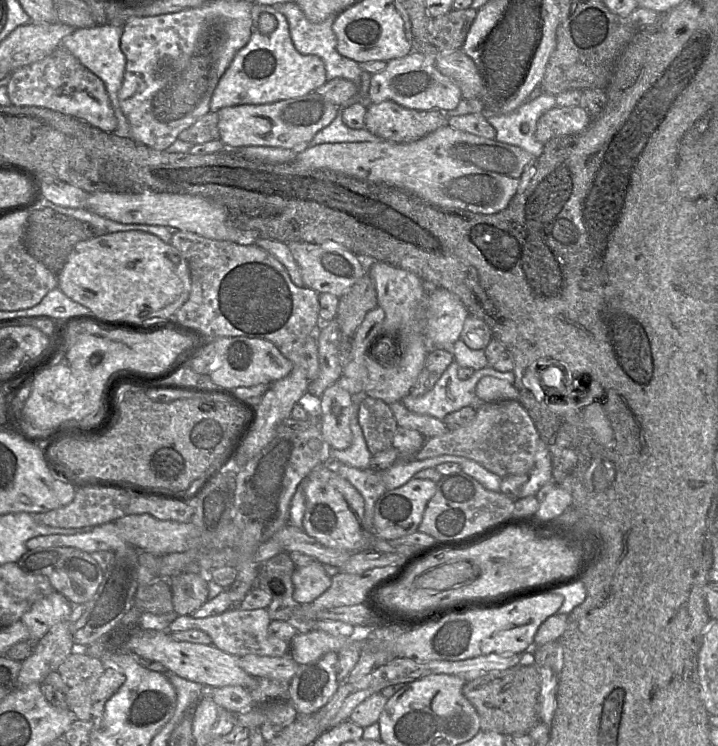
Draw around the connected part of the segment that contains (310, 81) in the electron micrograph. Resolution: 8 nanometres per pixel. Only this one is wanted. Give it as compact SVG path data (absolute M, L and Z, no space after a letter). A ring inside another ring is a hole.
M253 4L251 8L251 38L233 58L230 66L219 81L210 102L211 112L238 105L270 104L291 98L305 96L324 85L326 70L323 61L314 55L300 54L291 39L286 17L274 7ZM262 13L273 15L277 27L269 35L257 32L258 19Z

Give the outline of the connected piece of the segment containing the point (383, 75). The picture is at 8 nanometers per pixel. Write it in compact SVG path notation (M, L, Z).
M415 49L407 56L388 61L384 70L373 74L368 91L370 103L378 104L390 100L415 110L437 109L446 112L455 109L462 99L460 88L442 74L421 51Z

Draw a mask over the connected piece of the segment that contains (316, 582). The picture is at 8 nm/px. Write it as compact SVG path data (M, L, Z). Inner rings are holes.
M319 561L305 567L296 567L292 575L294 599L299 604L310 604L332 585L332 577Z

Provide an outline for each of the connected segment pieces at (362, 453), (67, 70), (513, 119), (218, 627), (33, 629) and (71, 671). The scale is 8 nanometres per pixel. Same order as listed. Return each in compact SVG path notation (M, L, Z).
M356 402L356 405L357 413L356 415L352 416L350 424L352 431L351 445L344 450L337 450L332 448L332 457L333 459L354 468L368 469L370 466L372 453L367 446L358 419L360 402Z
M61 45L42 60L13 71L10 82L7 85L7 92L14 106L51 109L82 119L108 133L114 133L118 125L104 82Z
M542 93L508 114L494 114L487 119L496 130L496 140L518 146L538 158L544 144L535 137L536 124L539 117L555 105L555 95Z
M232 607L221 614L207 618L194 618L192 615L178 616L170 623L168 632L180 632L189 629L202 630L209 634L214 646L238 657L249 654L269 657L290 655L290 642L270 636L268 628L271 621L268 608L244 610L240 607Z
M57 591L36 601L21 618L28 628L30 642L36 644L55 624L69 621L72 604Z
M81 649L71 653L57 668L68 687L67 706L77 720L91 721L92 693L104 670L99 659L88 656Z

